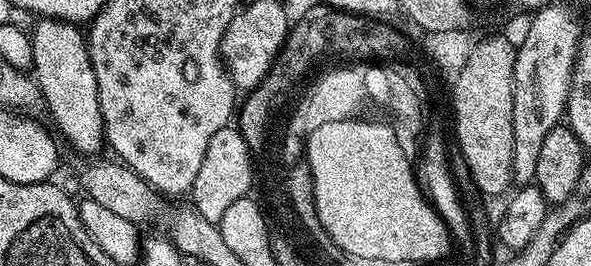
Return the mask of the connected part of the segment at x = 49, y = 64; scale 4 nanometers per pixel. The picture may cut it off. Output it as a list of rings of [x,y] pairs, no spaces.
[[[51,18],[37,19],[32,32],[32,66],[36,84],[42,90],[44,107],[47,115],[52,115],[60,130],[59,135],[68,139],[68,144],[76,152],[92,158],[97,155],[96,151],[105,147],[104,123],[102,122],[102,110],[98,102],[98,82],[94,78],[94,66],[90,62],[86,36],[77,25],[70,24],[66,20],[54,20]]]

